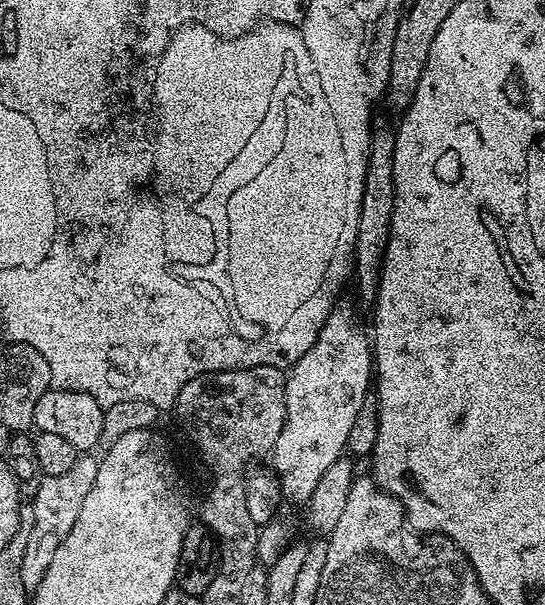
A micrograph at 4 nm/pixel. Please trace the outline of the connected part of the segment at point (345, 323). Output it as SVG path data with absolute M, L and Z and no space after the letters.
M336 301L313 348L309 348L309 352L305 352L305 356L301 356L301 360L297 360L294 366L286 371L287 415L275 446L271 449L269 461L272 462L270 465L273 467L273 473L279 479L279 486L283 489L284 499L288 503L291 501L306 504L316 491L321 476L329 472L329 468L336 460L344 457L353 420L357 420L357 412L361 412L363 402L369 397L369 391L373 386L372 339L368 331L367 334L363 331L358 312L349 303L343 301Z

